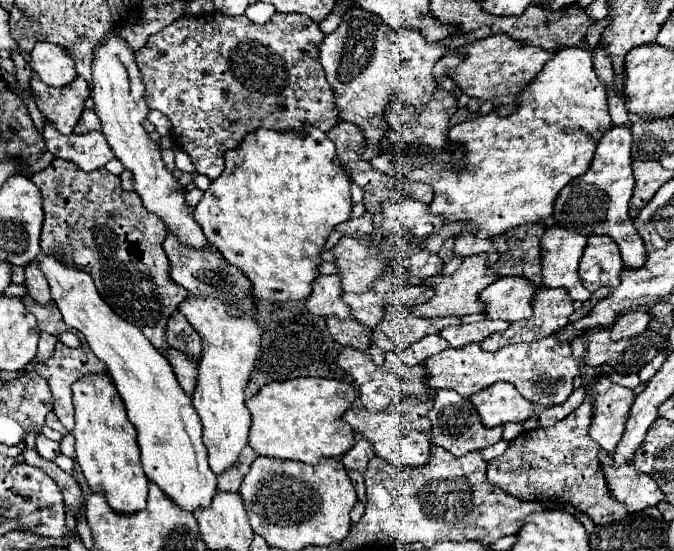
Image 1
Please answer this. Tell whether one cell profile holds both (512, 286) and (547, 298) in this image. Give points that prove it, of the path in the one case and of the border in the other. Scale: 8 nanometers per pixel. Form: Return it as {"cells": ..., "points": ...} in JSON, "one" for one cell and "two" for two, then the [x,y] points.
{"cells":"two","points":[[510,323],[532,317],[534,314],[534,297],[538,294],[539,288]]}

